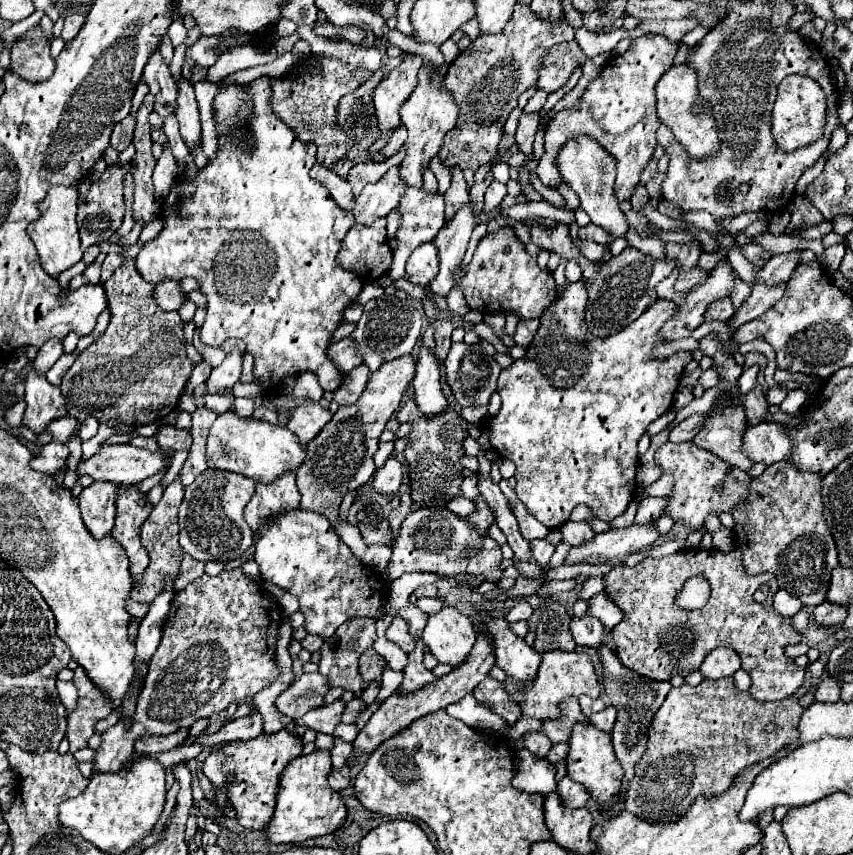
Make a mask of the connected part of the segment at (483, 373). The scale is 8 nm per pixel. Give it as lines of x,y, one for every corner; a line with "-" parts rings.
453,342
449,348
449,356
445,360
447,368
447,382
453,390
455,400
461,406
481,406
489,402
489,396
497,388
497,376
501,372
499,364
493,362
493,358
481,348
481,344
465,344
465,342

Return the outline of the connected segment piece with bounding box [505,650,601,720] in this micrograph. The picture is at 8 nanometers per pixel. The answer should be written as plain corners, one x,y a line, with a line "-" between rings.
551,650
541,654
541,664
539,664
539,672
527,680
511,680
509,676
505,678
505,688
507,690
519,690
525,700
519,704
521,712
525,716
533,716
537,720
551,720
559,716
559,708
557,704
565,698
565,696
579,696
579,694
589,694
593,698
597,698
601,694
601,682
597,678
595,666
589,660
587,654
579,654
579,652
565,652
565,650

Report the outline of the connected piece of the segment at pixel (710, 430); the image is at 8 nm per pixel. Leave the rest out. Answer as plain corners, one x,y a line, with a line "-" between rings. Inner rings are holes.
743,394
737,396
737,404
731,408
719,408
719,412
709,412
703,428
697,432
693,442
719,456
731,466
749,470
753,460
747,460
739,448
743,446
743,432
747,428
747,416
743,408

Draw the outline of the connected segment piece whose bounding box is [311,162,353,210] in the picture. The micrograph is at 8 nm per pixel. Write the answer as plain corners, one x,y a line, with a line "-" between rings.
315,164
311,168
311,176
315,180
319,180
331,194
331,198
335,200
335,204
339,204
339,208
343,210
351,210
353,208
353,194
351,194
351,184
347,180
343,180
341,176
337,176
331,168
323,166
323,164

